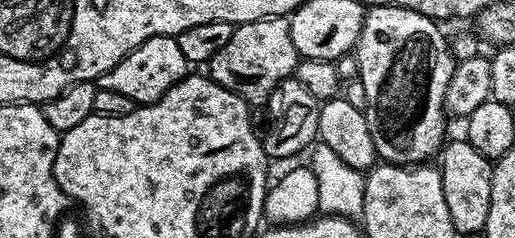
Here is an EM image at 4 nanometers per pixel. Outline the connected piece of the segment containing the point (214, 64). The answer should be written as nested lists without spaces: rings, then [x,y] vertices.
[[[287,18],[259,19],[241,23],[233,30],[230,41],[226,41],[226,45],[222,45],[222,49],[218,49],[218,53],[208,60],[206,74],[218,85],[241,95],[253,108],[263,108],[276,86],[283,79],[295,76],[296,65],[301,58],[294,49],[294,37],[290,37]]]

